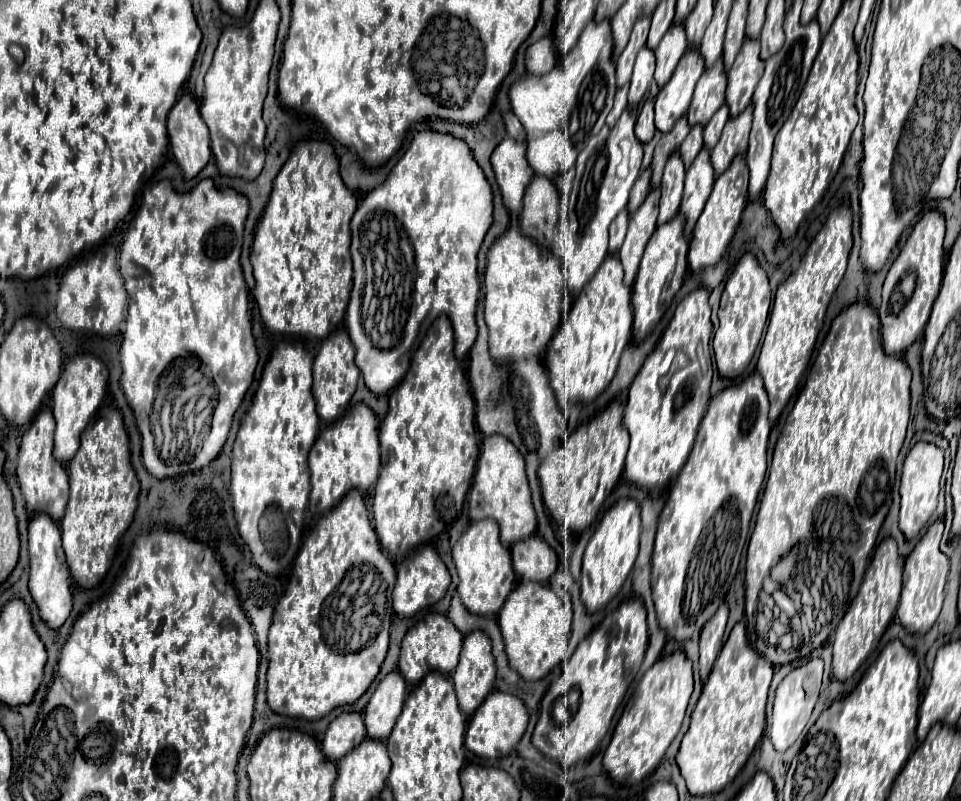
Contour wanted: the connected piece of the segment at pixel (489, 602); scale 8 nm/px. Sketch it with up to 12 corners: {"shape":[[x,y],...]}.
{"shape":[[494,522],[452,548],[462,604],[498,614],[516,584]]}

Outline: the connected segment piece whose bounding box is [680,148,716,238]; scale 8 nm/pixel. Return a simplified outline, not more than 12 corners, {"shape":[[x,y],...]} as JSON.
{"shape":[[702,148],[686,170],[680,214],[690,238],[716,174]]}

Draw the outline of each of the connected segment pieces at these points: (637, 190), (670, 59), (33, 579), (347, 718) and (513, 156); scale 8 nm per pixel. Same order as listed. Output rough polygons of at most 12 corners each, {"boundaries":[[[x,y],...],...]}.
{"boundaries":[[[650,168],[638,176],[630,192],[628,212],[634,214],[650,192]],[[670,26],[656,52],[656,78],[664,86],[686,52],[684,26]],[[30,520],[30,594],[58,630],[72,610],[60,528]],[[338,716],[324,734],[322,752],[338,762],[366,738],[362,716]],[[504,138],[492,168],[506,210],[520,216],[534,178],[526,144]]]}

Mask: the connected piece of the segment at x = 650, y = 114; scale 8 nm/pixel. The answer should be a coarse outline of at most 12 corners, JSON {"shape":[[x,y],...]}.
{"shape":[[646,100],[638,120],[636,138],[650,142],[656,134],[654,100]]}

